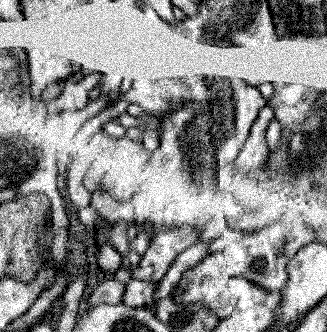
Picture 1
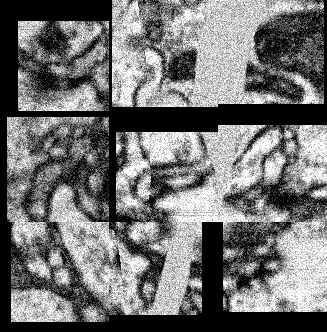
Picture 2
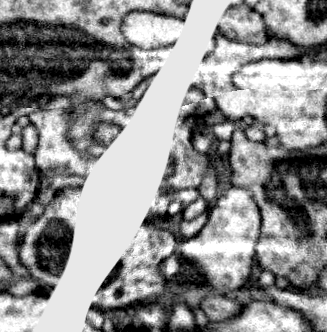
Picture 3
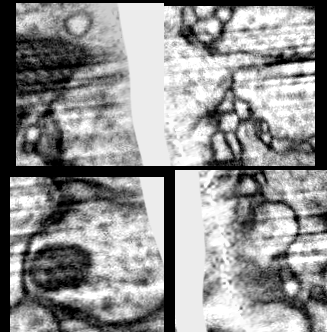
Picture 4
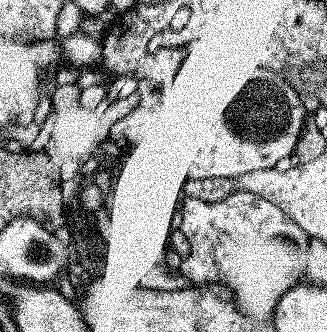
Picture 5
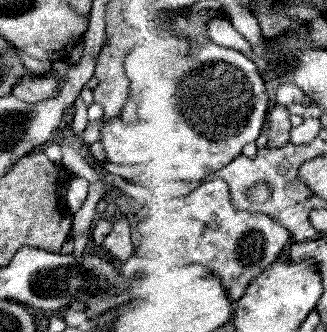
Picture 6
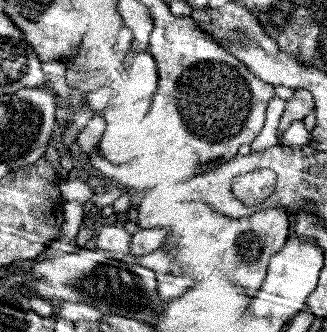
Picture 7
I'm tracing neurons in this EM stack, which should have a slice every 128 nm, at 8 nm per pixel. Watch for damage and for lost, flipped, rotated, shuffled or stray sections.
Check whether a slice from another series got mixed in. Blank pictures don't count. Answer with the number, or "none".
none

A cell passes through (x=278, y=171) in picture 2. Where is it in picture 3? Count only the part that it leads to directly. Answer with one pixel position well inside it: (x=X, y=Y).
(x=29, y=135)

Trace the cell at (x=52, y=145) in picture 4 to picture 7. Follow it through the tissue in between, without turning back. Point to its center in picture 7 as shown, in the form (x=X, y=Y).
(x=303, y=103)

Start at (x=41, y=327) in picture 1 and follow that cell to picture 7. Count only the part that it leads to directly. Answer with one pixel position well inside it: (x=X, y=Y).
(x=42, y=307)

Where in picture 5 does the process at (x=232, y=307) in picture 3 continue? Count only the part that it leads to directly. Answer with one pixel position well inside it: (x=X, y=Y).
(x=157, y=278)

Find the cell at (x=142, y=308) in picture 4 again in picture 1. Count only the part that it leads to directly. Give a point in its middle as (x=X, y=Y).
(x=262, y=257)

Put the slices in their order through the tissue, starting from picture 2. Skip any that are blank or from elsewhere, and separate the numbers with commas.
2, 3, 4, 5, 6, 7, 1

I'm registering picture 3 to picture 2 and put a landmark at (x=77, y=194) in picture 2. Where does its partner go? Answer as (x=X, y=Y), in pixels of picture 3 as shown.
(x=234, y=187)

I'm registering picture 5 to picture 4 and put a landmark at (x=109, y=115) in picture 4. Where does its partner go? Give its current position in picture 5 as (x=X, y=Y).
(x=245, y=118)

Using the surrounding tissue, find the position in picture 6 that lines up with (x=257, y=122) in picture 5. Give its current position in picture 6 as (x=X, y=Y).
(x=217, y=112)

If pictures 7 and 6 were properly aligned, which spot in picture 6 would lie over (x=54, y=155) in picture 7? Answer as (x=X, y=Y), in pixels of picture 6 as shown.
(x=50, y=155)

